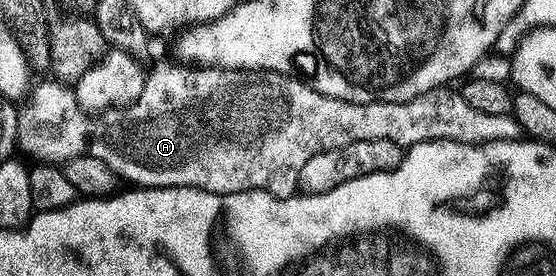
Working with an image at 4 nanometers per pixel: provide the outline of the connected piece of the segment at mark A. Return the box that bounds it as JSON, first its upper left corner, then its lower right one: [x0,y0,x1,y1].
[16,60,522,198]

